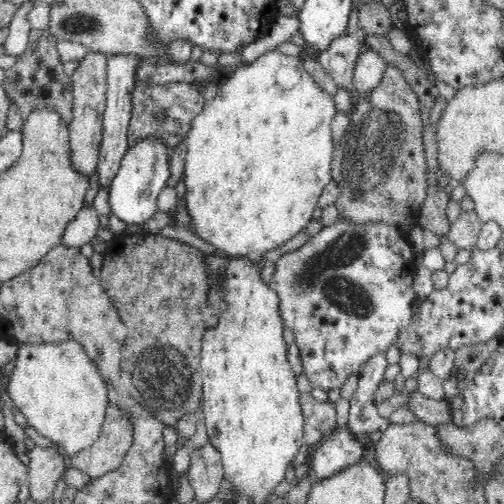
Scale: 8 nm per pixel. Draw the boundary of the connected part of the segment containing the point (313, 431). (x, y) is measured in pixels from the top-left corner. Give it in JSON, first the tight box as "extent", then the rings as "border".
{"extent":[299,392,337,446],"border":[[[306,392],[299,394],[299,406],[303,415],[303,442],[316,446],[337,424],[336,404],[316,402]]]}

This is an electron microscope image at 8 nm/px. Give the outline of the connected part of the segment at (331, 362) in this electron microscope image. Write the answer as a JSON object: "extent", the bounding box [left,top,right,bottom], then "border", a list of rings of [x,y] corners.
{"extent":[269,216,419,392],"border":[[[340,216],[334,224],[323,226],[319,233],[309,238],[306,244],[296,250],[288,251],[277,260],[275,272],[269,281],[269,285],[279,294],[280,310],[284,324],[294,332],[295,343],[299,348],[303,362],[303,373],[313,386],[323,388],[328,392],[331,389],[341,388],[346,377],[351,373],[358,374],[358,368],[366,363],[368,359],[372,358],[372,356],[385,354],[390,340],[396,338],[400,328],[404,328],[408,324],[408,320],[410,320],[412,305],[417,298],[416,293],[412,289],[412,279],[419,267],[417,260],[417,252],[407,240],[406,233],[395,224],[387,220],[356,222],[347,216]]]}

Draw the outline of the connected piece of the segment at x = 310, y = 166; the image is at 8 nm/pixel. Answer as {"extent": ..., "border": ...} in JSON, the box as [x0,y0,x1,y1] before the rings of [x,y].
{"extent":[185,50,336,256],"border":[[[279,50],[235,67],[218,83],[216,96],[191,120],[185,158],[185,194],[197,234],[234,256],[259,255],[287,242],[312,220],[324,187],[331,181],[336,145],[330,126],[336,100],[304,69],[304,56],[292,58]]]}

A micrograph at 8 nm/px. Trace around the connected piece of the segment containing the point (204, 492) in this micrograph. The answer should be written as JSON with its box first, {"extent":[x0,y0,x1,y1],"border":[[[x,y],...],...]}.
{"extent":[187,442,224,503],"border":[[[210,442],[192,450],[191,462],[187,471],[189,484],[195,498],[201,503],[208,500],[216,490],[224,475],[220,451]]]}

